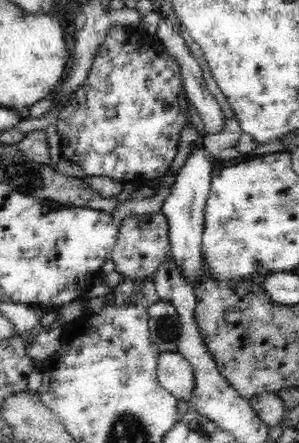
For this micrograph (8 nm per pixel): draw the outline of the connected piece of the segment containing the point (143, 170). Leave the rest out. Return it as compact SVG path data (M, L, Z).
M131 25L111 27L109 37L99 46L99 51L95 55L95 60L91 69L89 69L89 75L87 79L83 81L83 85L80 85L74 91L73 99L69 100L63 107L63 111L59 114L59 121L57 125L57 132L61 137L61 150L63 150L63 157L73 161L75 165L79 165L88 176L93 177L111 177L115 181L149 181L149 179L157 179L162 177L168 172L173 159L175 159L175 153L177 153L177 146L181 137L182 130L189 124L193 124L191 115L189 114L189 104L186 96L186 91L183 87L181 67L180 64L170 57L169 51L165 46L161 46L156 37L150 37L144 35L141 31L142 25Z

